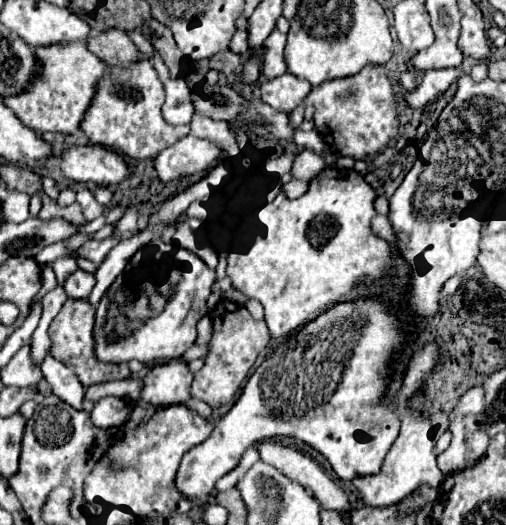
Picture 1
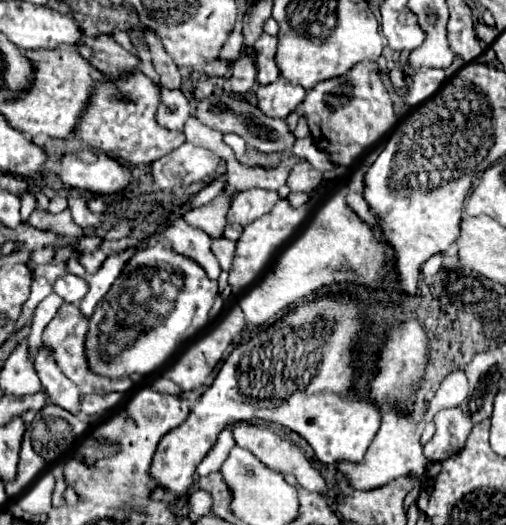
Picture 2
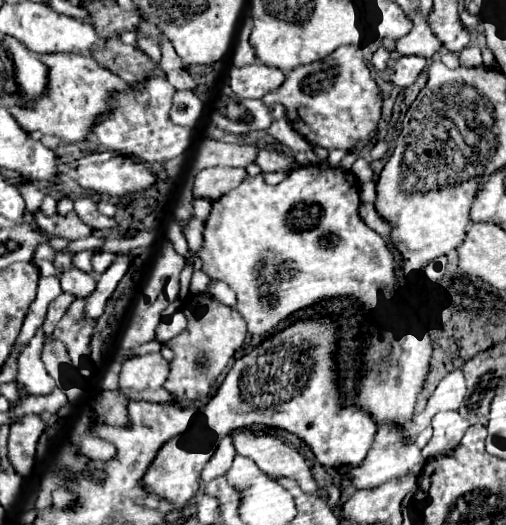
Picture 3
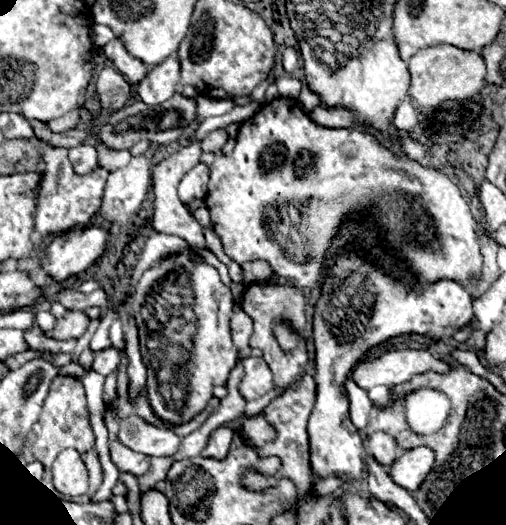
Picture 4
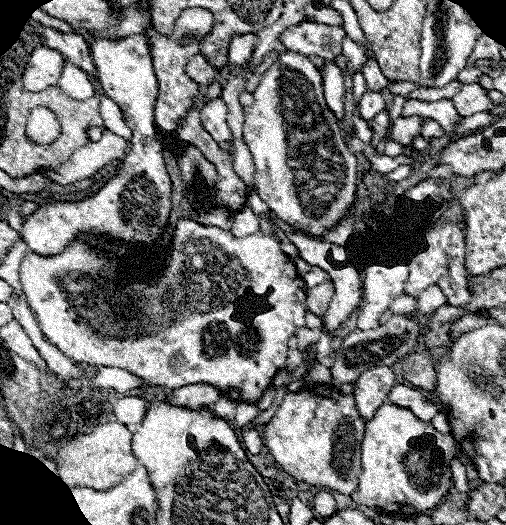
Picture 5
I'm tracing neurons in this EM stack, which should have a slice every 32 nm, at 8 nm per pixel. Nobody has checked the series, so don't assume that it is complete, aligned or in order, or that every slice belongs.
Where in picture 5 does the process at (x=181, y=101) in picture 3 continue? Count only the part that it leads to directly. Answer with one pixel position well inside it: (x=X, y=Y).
(x=431, y=299)

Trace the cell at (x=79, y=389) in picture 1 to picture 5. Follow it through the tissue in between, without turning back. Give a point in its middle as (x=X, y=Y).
(x=312, y=39)

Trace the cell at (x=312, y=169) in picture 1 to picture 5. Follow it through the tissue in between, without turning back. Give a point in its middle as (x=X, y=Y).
(x=306, y=337)

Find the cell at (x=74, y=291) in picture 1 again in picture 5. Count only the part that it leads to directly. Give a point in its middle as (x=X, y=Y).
(x=371, y=103)

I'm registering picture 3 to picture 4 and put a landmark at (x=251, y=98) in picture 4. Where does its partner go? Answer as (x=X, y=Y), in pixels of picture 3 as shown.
(x=327, y=154)

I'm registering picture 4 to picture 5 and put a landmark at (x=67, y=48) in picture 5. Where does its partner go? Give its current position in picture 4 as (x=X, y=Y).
(x=387, y=481)

